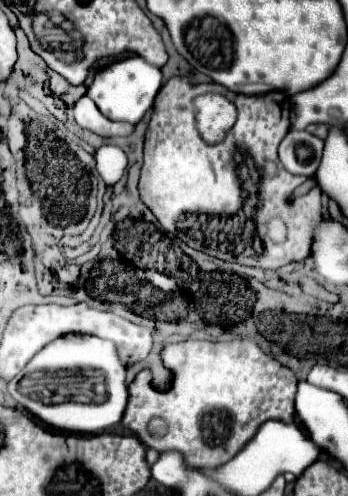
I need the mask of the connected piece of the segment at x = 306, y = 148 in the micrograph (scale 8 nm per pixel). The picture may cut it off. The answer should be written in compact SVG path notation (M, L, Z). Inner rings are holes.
M290 130L284 136L284 140L280 142L278 154L280 154L282 166L290 174L314 176L320 166L322 148L324 148L324 142L320 138L308 134L306 130L302 130L302 132Z

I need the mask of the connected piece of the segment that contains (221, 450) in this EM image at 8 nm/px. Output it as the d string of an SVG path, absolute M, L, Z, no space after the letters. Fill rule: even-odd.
M236 338L228 342L210 340L184 340L178 344L168 344L160 352L162 364L174 374L174 388L168 392L158 392L152 388L152 372L146 368L136 374L134 382L128 386L130 398L122 418L122 426L134 432L144 446L162 452L176 450L184 456L186 464L192 468L214 468L228 462L244 444L256 434L260 424L266 420L294 420L294 394L296 376L290 368L282 366L274 356L264 354L254 340Z

